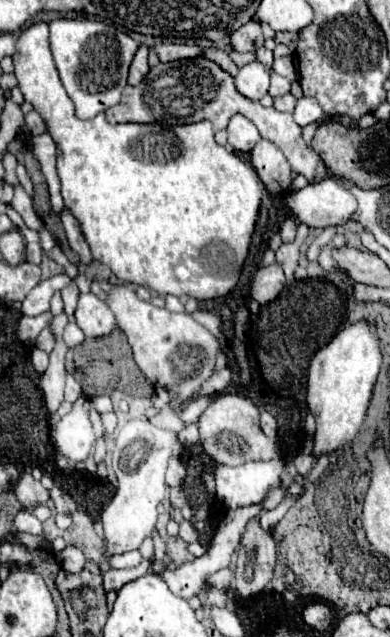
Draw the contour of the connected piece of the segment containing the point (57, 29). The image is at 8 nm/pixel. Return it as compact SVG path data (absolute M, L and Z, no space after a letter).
M57 19L49 23L49 41L55 67L67 95L75 103L79 119L93 119L97 113L107 111L121 97L127 85L127 71L137 51L137 43L113 23L95 19Z

